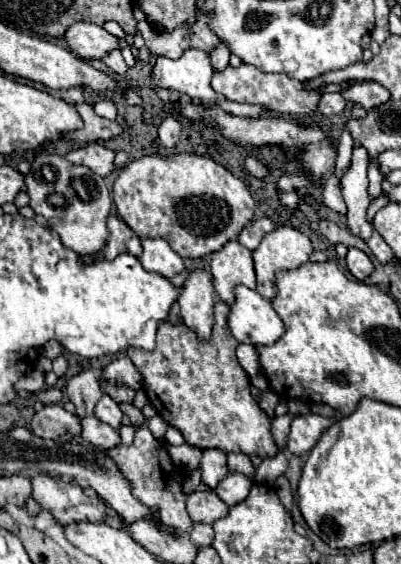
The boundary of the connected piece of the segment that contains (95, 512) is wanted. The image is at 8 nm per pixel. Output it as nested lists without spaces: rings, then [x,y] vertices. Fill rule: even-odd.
[[[35,476],[33,480],[33,500],[49,510],[59,526],[73,522],[103,522],[105,502],[95,496],[87,496],[79,484],[67,484],[51,476]]]

